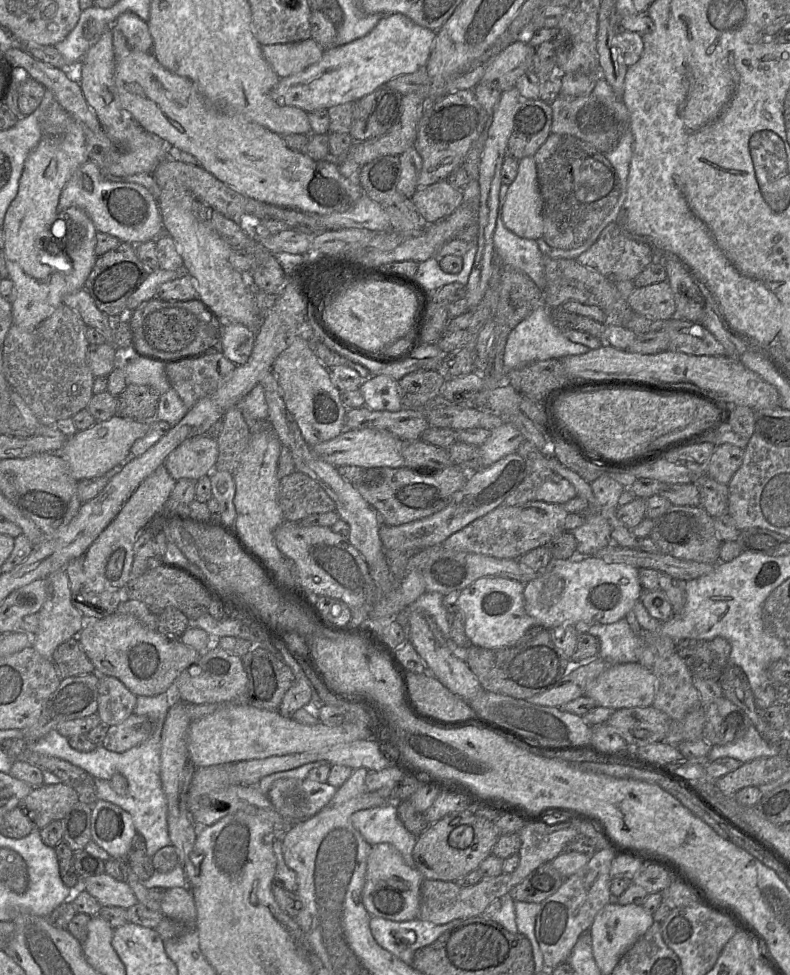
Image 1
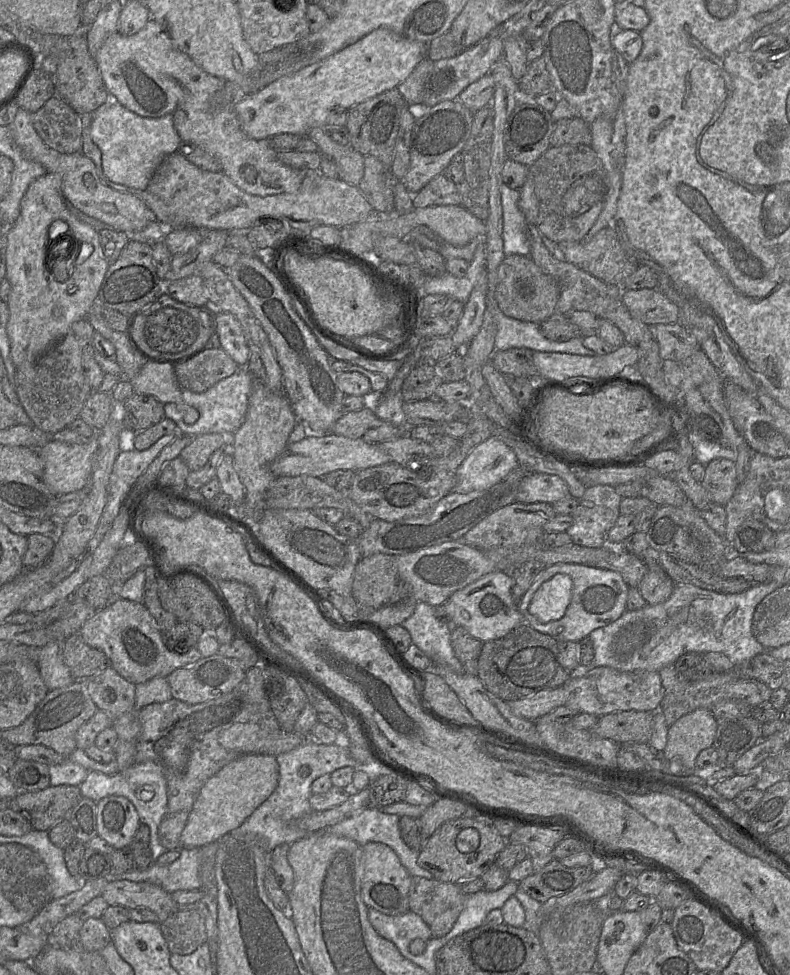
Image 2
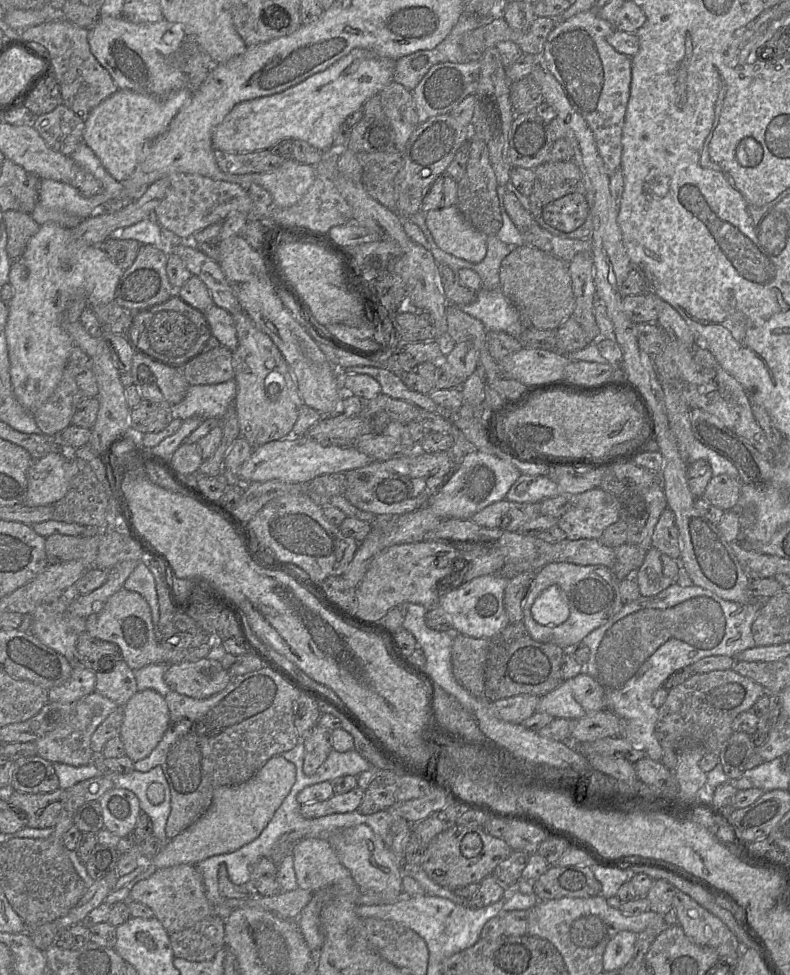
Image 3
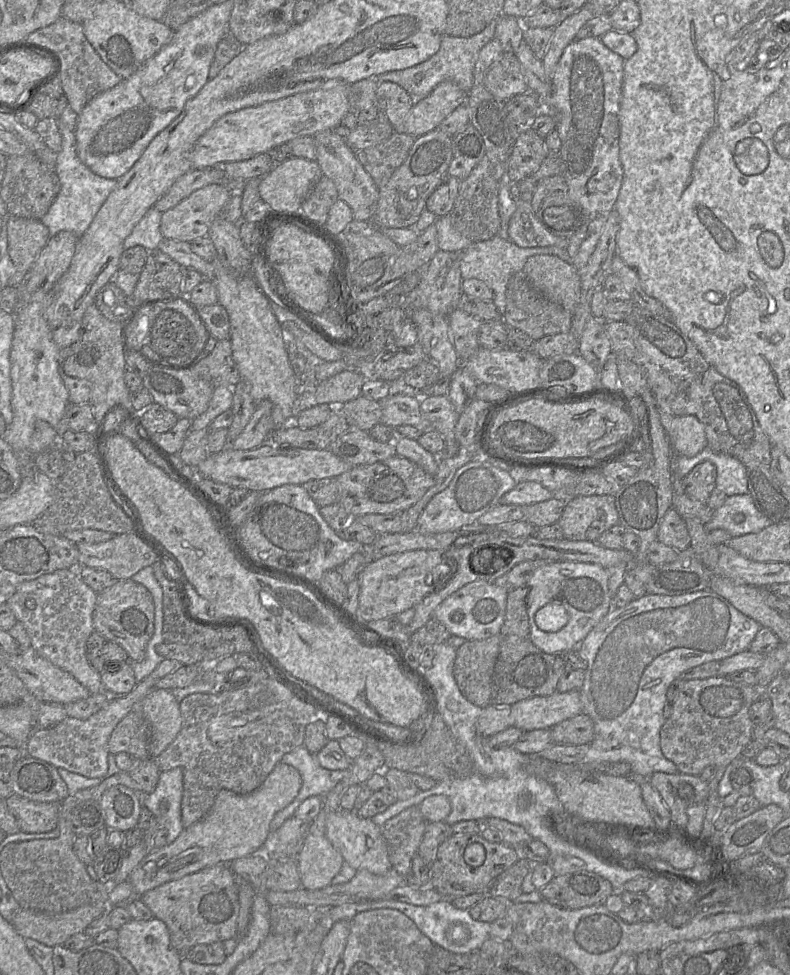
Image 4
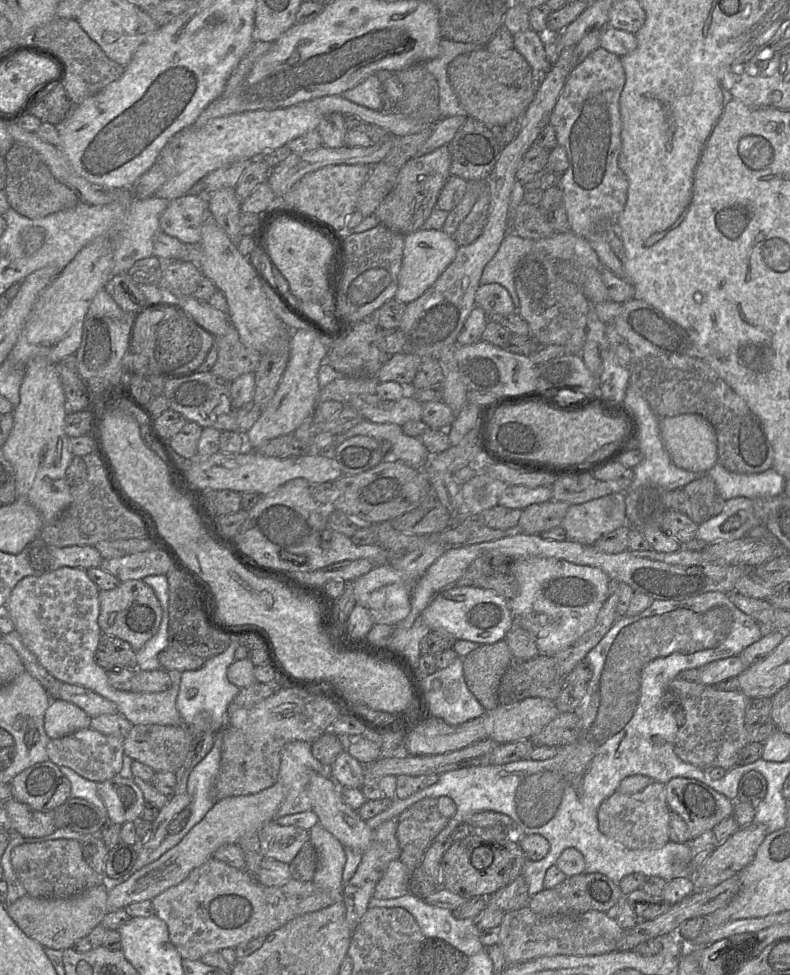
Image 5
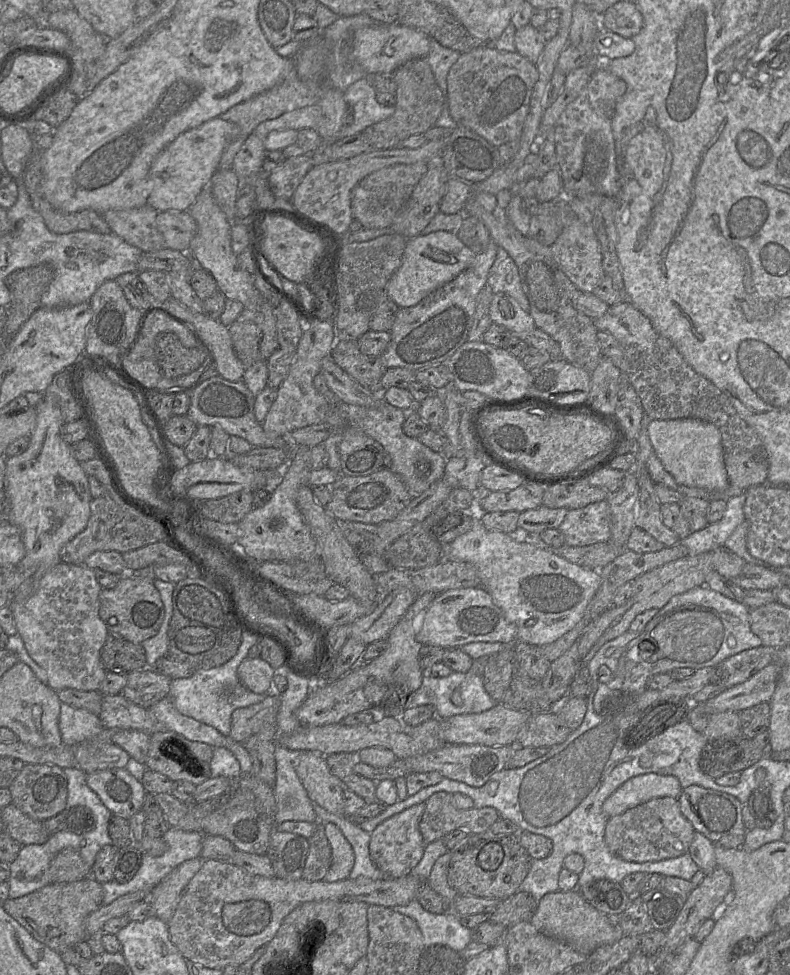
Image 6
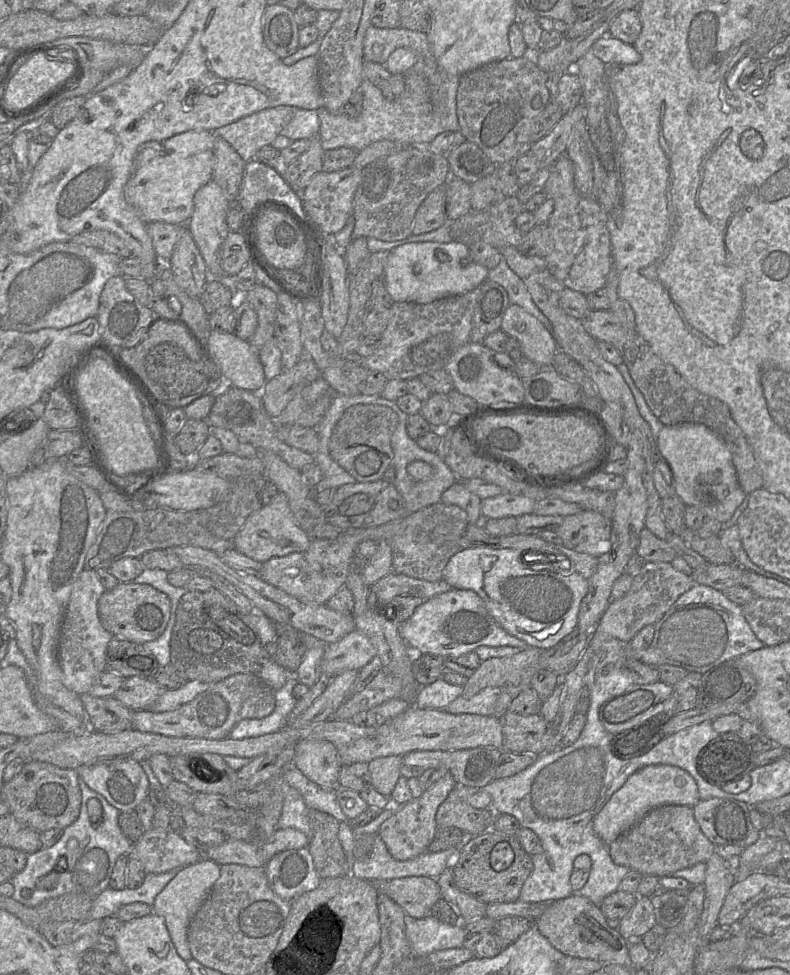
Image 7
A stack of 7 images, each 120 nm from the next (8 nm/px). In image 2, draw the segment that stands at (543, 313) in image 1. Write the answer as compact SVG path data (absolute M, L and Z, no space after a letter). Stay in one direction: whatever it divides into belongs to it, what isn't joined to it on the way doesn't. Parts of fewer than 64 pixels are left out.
M494 303L494 320L497 328L494 345L497 351L526 348L533 352L596 356L596 353L583 345L583 337L572 338L566 342L548 340L542 335L540 324L507 317L497 303Z

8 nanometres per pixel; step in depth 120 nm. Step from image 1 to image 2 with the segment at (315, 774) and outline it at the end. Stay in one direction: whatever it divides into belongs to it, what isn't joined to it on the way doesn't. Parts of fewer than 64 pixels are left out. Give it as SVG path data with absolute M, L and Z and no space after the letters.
M324 774L313 781L311 793L309 804L312 810L322 811L344 803L352 794L352 790L334 786L330 774Z

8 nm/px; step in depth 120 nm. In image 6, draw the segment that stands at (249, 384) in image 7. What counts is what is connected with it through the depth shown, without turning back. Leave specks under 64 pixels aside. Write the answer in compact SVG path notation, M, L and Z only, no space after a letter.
M172 296L161 304L156 305L160 305L170 313L186 320L190 324L202 339L205 347L209 350L212 360L216 364L216 369L222 378L232 382L240 382L243 380L246 365L237 357L234 351L232 339L227 326L223 325L218 319L212 319L206 316L203 312L199 313L192 311Z

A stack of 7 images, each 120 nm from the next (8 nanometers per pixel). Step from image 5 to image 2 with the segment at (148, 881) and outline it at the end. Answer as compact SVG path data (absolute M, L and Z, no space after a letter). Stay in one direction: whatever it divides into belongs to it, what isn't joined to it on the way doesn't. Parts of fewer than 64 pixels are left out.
M243 754L225 765L201 788L181 833L180 848L201 848L240 827L275 791L279 764L270 754Z

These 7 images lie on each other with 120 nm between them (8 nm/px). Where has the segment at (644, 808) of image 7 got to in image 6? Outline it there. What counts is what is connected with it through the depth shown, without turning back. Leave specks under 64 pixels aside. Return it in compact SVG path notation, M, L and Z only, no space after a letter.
M656 773L642 774L623 783L606 799L602 810L605 816L610 818L655 798L678 799L682 790L675 776Z

